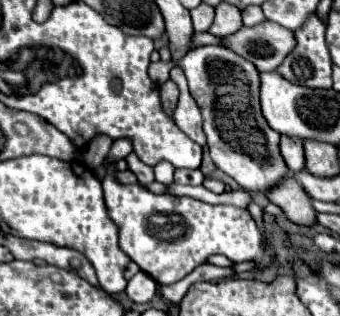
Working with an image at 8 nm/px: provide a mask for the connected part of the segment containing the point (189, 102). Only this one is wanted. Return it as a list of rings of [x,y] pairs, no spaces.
[[[174,67],[170,71],[170,79],[173,79],[180,90],[178,107],[174,111],[174,121],[192,141],[204,147],[206,135],[202,129],[202,113],[189,92],[188,83],[181,68]]]

